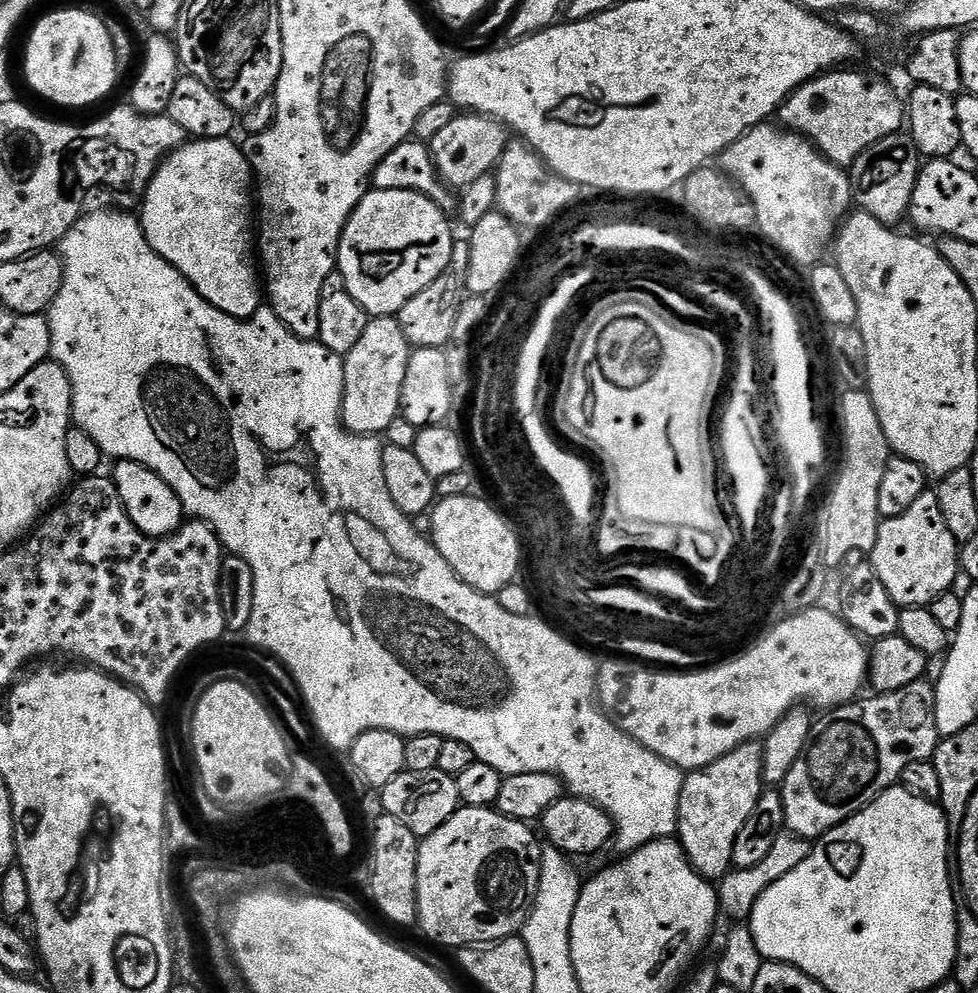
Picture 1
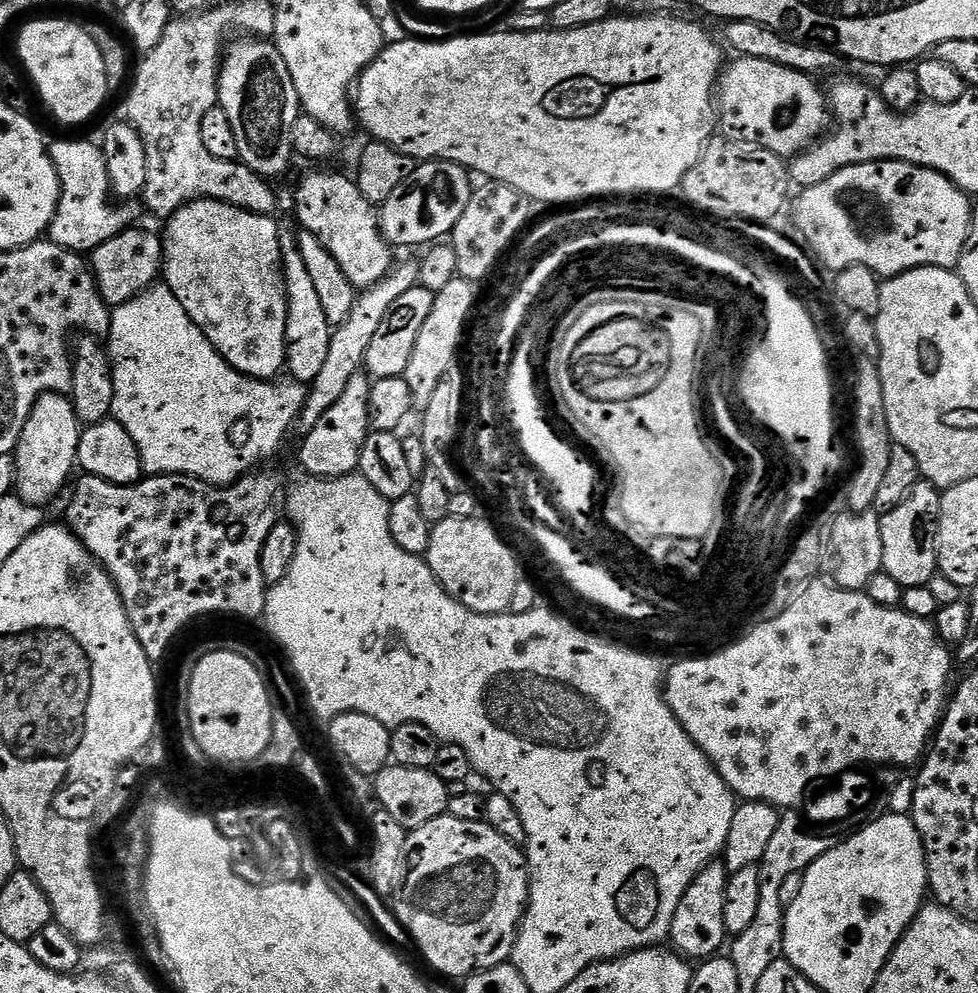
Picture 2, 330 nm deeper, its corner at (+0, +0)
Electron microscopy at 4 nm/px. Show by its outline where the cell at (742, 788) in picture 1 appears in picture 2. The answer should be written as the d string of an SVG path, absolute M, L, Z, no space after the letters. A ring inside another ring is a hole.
M723 863L707 864L698 874L698 878L690 882L686 894L682 894L682 902L678 902L678 910L674 910L674 922L668 931L670 944L679 955L689 961L703 962L715 957L724 940L726 944L728 931L726 918L722 918L722 910L726 910L726 886L729 875Z

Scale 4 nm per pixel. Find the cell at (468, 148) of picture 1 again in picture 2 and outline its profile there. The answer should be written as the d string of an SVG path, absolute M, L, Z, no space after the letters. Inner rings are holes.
M425 160L417 163L413 167L410 178L402 182L402 186L397 186L394 194L386 198L384 204L379 205L378 215L380 218L380 233L384 241L392 245L393 249L416 248L419 244L431 246L437 242L448 238L448 235L459 226L468 215L468 207L474 195L473 177L467 168L461 164L455 164L449 160Z

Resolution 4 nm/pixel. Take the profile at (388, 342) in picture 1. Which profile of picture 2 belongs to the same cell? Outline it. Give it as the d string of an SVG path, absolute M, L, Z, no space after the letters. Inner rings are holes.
M363 371L356 372L346 382L346 390L342 390L342 398L318 418L318 426L314 426L303 437L304 445L300 448L300 464L307 475L322 480L333 480L339 476L353 475L360 467L362 446L366 442L372 423L370 414L370 390L372 380Z

